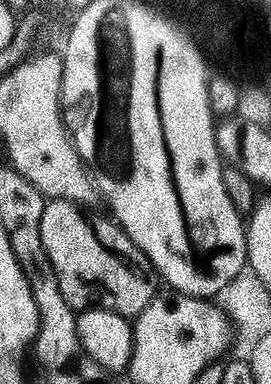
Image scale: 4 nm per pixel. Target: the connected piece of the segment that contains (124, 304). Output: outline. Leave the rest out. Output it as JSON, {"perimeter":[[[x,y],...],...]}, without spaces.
{"perimeter":[[[48,199],[44,204],[40,222],[42,245],[56,274],[58,289],[73,309],[102,307],[105,311],[116,311],[125,317],[138,316],[158,294],[156,268],[142,253],[142,249],[138,249],[138,245],[130,241],[130,237],[120,228],[119,223],[107,214],[95,215],[94,211],[70,200]]]}

